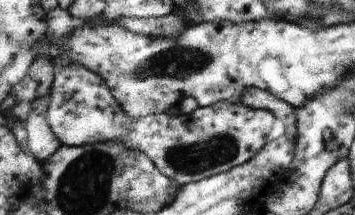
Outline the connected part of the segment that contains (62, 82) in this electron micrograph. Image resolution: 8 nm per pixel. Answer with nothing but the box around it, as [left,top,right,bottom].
[46,49,276,187]

